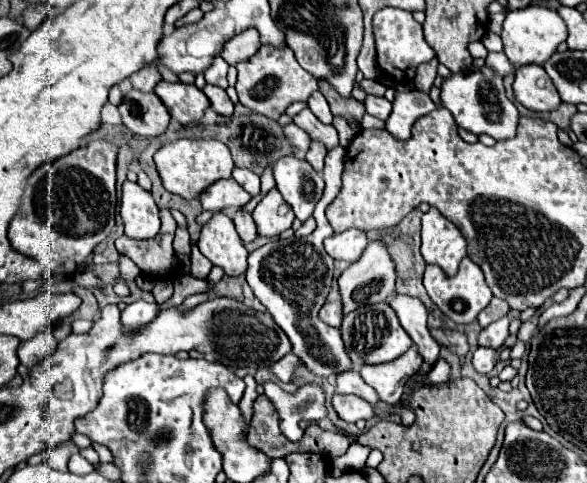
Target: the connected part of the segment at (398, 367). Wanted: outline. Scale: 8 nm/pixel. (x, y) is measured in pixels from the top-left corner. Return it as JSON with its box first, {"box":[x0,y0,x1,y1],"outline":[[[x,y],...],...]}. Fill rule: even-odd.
{"box":[360,347,424,405],"outline":[[[412,347],[402,357],[394,359],[390,363],[362,367],[360,375],[370,387],[376,389],[376,393],[382,401],[386,401],[390,405],[396,405],[396,403],[400,403],[404,383],[408,381],[408,377],[412,377],[418,371],[418,367],[422,363],[424,363],[424,359]]]}

